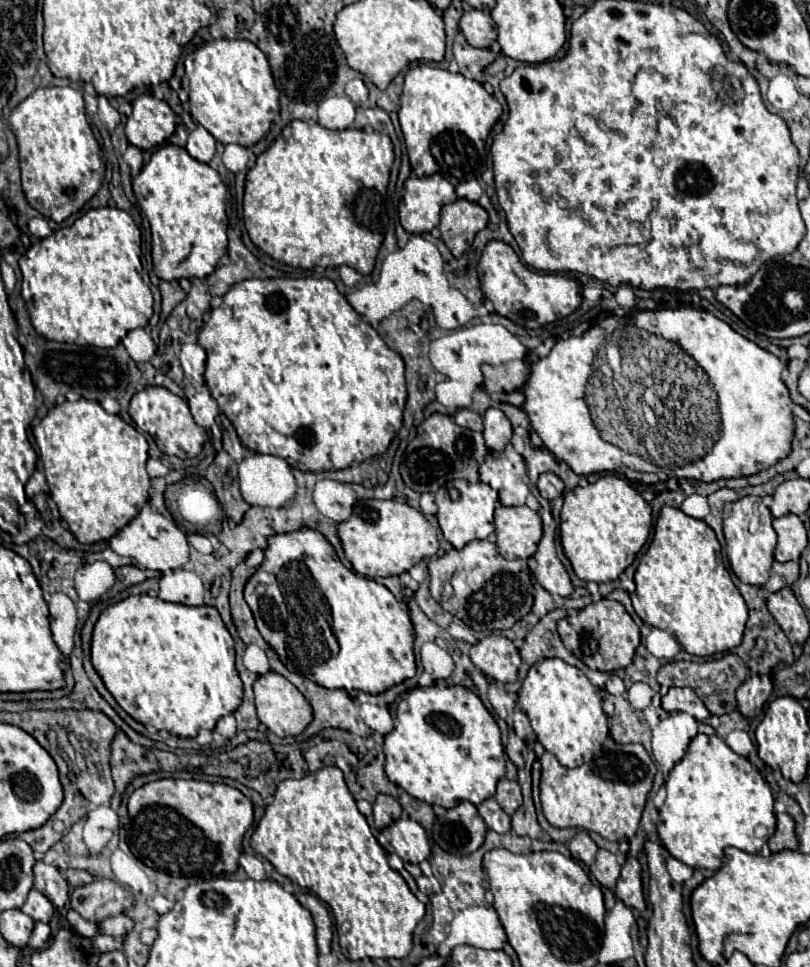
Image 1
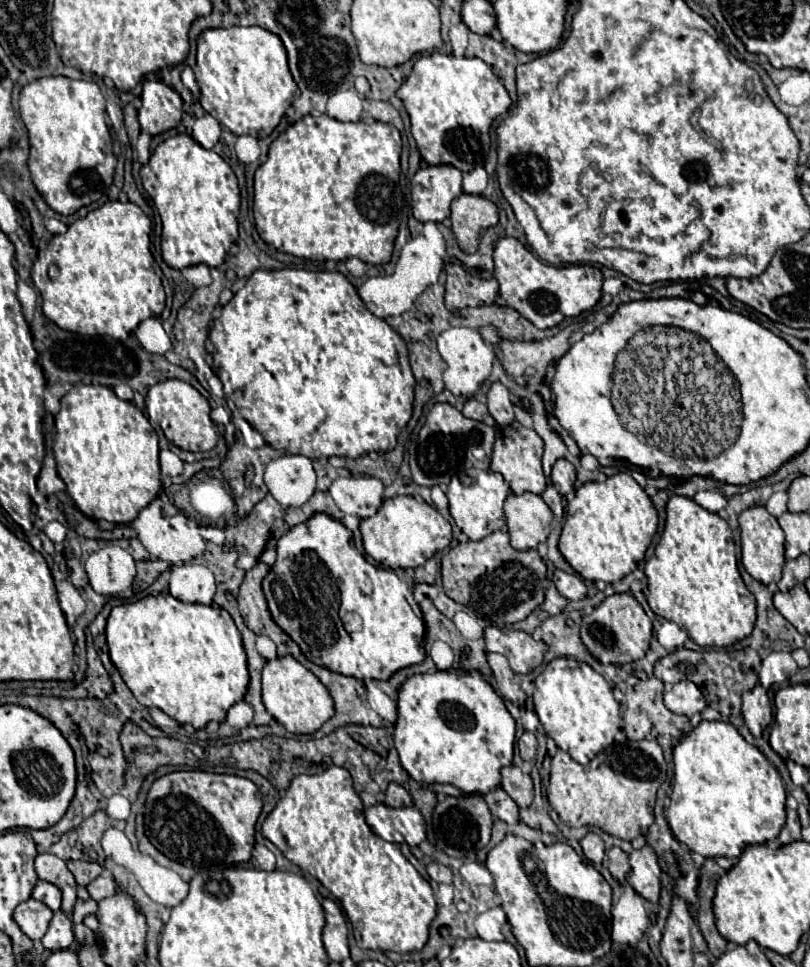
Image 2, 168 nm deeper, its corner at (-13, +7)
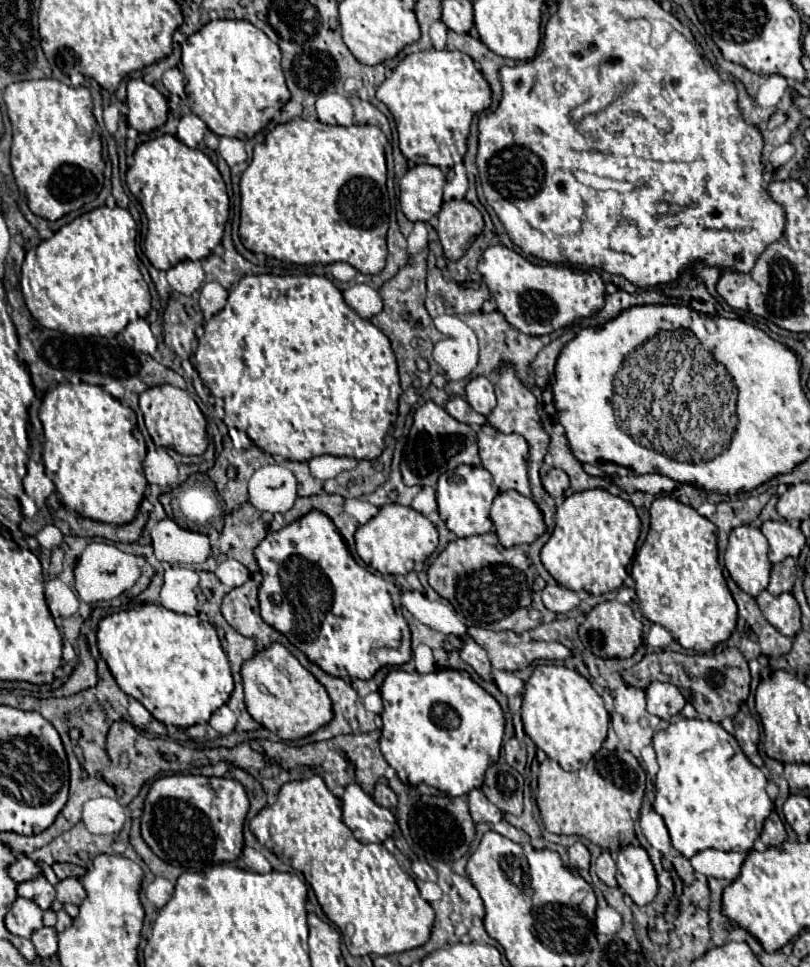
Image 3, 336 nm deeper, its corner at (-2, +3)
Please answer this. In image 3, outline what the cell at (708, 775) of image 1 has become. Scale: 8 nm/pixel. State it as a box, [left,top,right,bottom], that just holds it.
[652,718,774,858]

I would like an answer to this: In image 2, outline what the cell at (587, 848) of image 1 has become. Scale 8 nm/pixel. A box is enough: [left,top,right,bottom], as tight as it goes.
[581,832,605,864]

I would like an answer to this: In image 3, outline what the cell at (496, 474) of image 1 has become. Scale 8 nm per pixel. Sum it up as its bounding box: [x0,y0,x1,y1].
[478,424,532,496]

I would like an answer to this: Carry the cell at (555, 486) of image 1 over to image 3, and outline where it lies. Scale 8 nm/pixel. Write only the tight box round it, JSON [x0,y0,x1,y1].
[542,468,570,496]

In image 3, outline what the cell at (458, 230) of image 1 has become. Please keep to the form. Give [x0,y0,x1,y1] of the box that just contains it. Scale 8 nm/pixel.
[438,200,482,260]

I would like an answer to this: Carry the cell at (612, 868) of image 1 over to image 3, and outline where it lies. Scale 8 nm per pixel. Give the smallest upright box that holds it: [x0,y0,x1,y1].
[596,852,618,888]

